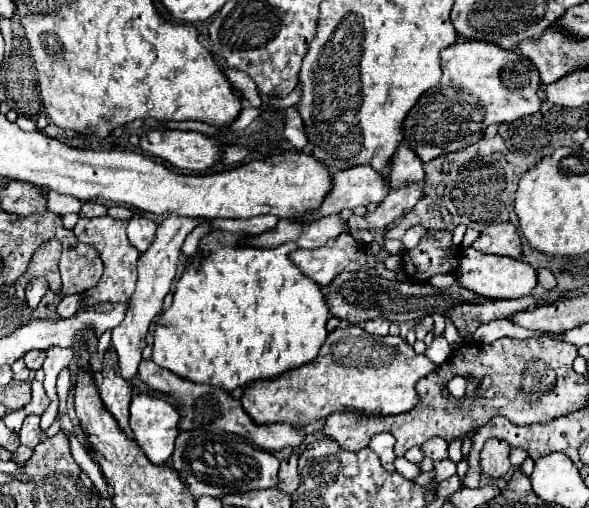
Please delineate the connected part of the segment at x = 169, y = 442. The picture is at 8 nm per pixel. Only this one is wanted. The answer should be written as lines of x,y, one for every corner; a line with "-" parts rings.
135,395
131,401
129,425
135,441
155,465
167,463
173,453
173,443
179,433
179,413
163,399
149,395

